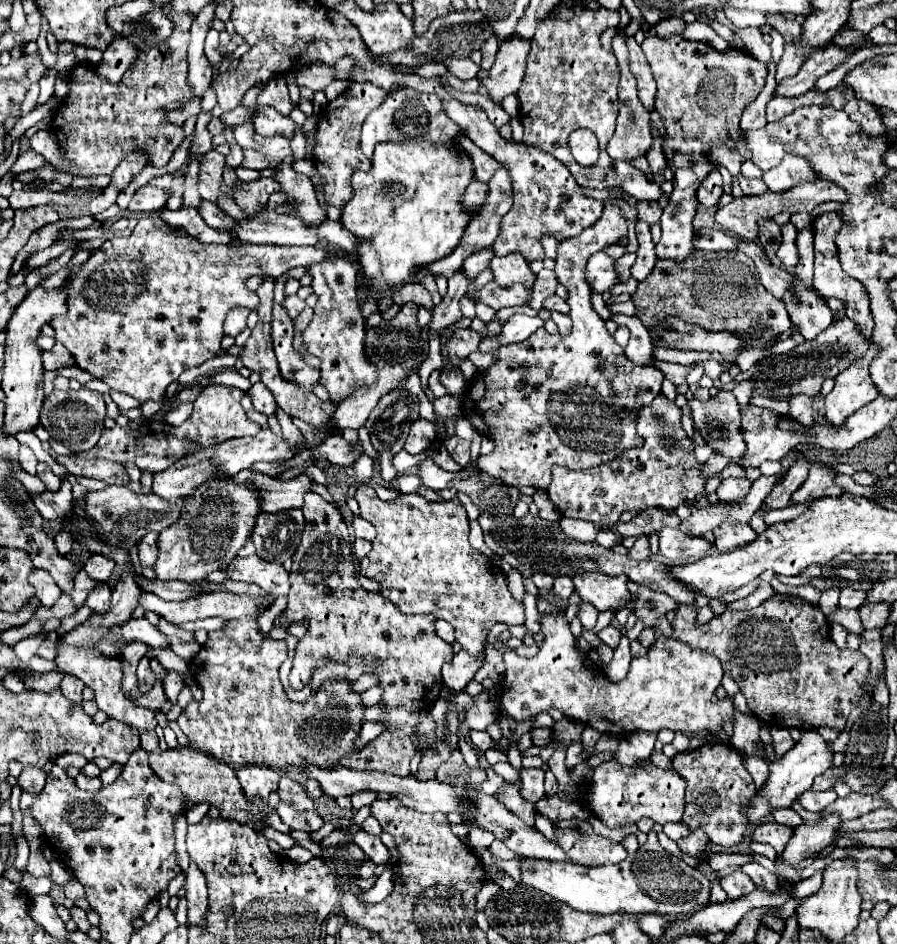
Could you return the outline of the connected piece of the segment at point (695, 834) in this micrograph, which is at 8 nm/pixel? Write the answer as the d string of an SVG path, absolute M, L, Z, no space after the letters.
M695 829L687 837L677 841L679 849L689 855L703 855L703 851L707 849L707 843L709 843L709 837L705 837L705 833L701 829Z

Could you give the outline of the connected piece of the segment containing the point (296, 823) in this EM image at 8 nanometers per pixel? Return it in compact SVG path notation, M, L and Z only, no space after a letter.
M281 801L277 805L277 813L282 822L294 830L317 831L324 824L324 820L317 815L316 811L297 811L291 801L289 803Z

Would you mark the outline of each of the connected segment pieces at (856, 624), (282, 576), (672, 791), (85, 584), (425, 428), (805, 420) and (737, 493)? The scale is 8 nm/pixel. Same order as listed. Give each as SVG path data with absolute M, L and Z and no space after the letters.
M839 605L829 613L829 617L827 617L831 623L839 623L839 625L843 625L847 631L851 631L851 633L861 633L863 631L863 627L861 627L861 621L859 621L859 613L857 611L847 611L847 609L841 609Z
M259 555L249 557L235 557L231 565L223 571L229 579L245 581L245 583L257 583L265 591L273 595L285 595L289 591L289 577L283 569L283 565L275 561L263 561Z
M605 761L595 769L593 783L589 787L579 789L579 791L577 791L577 795L589 795L591 811L611 829L613 827L631 827L643 817L651 817L655 823L679 823L683 809L685 809L685 779L679 773L673 773L673 769L659 769L655 765L623 767L617 761Z
M85 571L77 573L77 581L73 581L73 593L71 599L75 603L75 607L81 607L85 603L85 597L89 595L89 591L97 585L97 581L89 579L89 575Z
M417 419L413 425L411 425L411 431L409 431L409 437L405 441L405 451L407 453L421 453L429 447L433 447L437 441L437 431L435 431L435 425L431 421L425 421L425 419Z
M795 395L789 399L789 415L795 417L797 421L801 421L803 425L813 425L815 419L813 419L813 405L811 405L811 399L807 395Z
M723 479L723 483L717 489L717 497L721 501L741 501L751 489L751 481L745 479Z

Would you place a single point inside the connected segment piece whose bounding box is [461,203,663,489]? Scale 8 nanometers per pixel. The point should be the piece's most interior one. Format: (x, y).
(572, 402)

